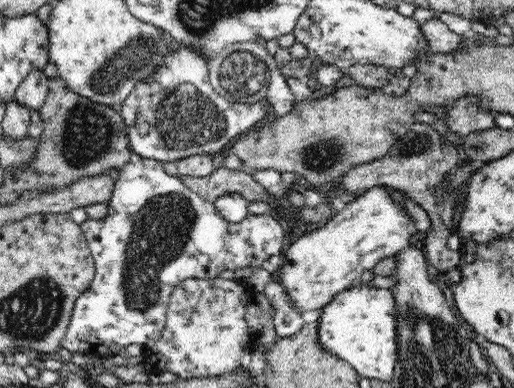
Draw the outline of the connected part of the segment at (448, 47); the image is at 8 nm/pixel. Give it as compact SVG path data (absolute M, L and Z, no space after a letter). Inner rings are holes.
M433 18L418 25L430 53L454 52L460 46L461 35L453 33L441 20Z

